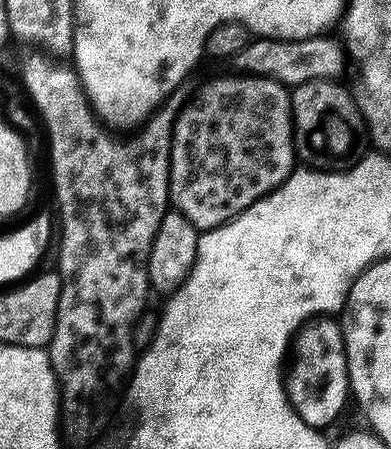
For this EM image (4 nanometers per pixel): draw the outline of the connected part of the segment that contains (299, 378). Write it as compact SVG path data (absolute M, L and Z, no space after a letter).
M316 319L304 326L294 341L292 370L286 373L286 388L292 410L315 429L323 430L350 401L348 356L344 350L344 330L332 319Z

